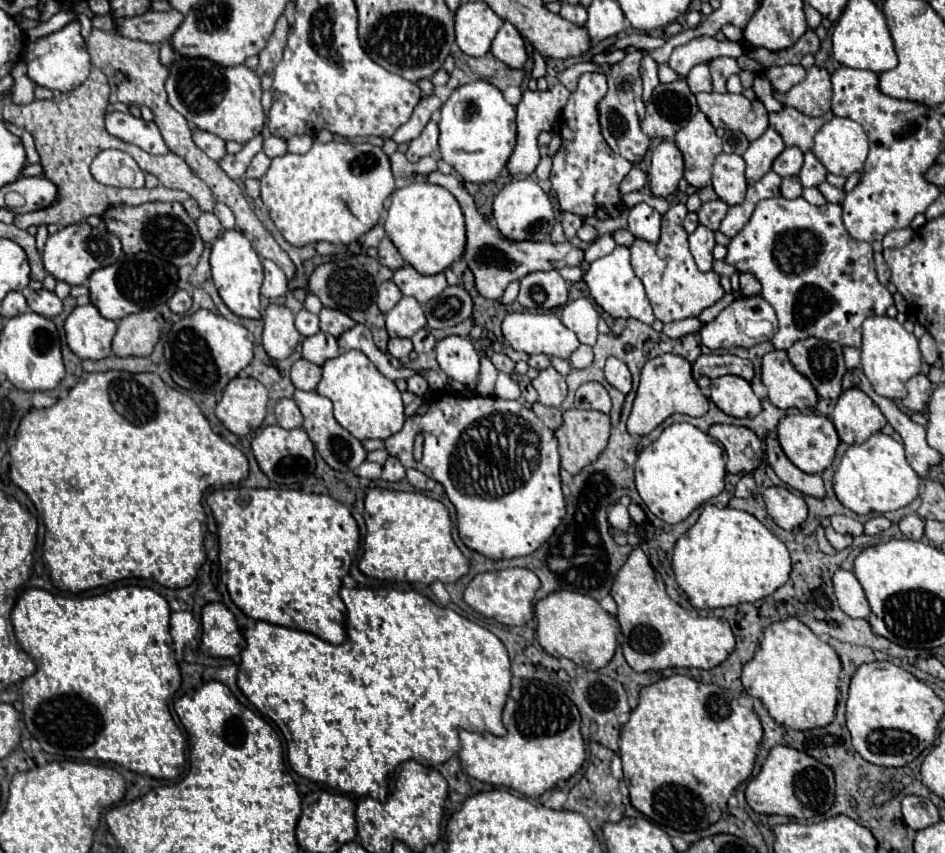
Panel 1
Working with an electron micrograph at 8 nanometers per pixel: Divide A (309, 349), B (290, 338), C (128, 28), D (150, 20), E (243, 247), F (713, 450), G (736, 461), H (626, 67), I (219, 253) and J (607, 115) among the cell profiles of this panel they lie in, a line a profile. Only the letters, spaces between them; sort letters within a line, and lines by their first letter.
A
B
C D
E I
F
G
H J

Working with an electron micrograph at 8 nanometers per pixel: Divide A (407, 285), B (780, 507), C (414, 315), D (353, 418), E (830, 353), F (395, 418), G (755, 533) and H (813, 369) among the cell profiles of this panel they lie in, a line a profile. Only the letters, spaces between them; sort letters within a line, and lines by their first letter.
A
B
C
D F
E H
G

